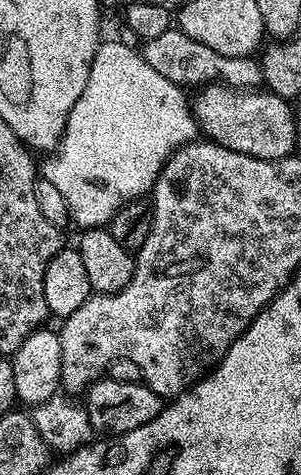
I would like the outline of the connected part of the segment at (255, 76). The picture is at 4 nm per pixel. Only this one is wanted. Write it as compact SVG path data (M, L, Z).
M178 28L162 32L155 40L144 42L142 53L146 64L166 76L166 80L181 88L199 88L209 84L223 83L237 88L256 88L264 81L262 68L255 57L222 56L222 52L214 52L214 48L206 48L206 44L198 44L198 40L190 40Z

